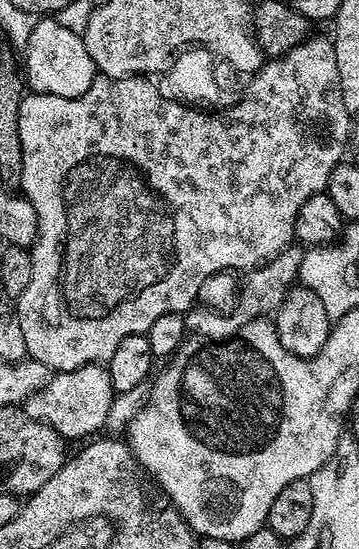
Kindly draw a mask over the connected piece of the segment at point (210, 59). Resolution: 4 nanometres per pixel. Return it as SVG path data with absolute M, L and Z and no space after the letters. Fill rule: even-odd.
M203 40L179 44L172 49L168 63L163 68L149 68L146 71L147 75L156 78L159 93L171 100L209 108L231 107L238 101L237 88L239 86L240 89L241 79L255 74L251 68L239 68L231 56L223 56L223 52L219 52L219 44L203 44Z

